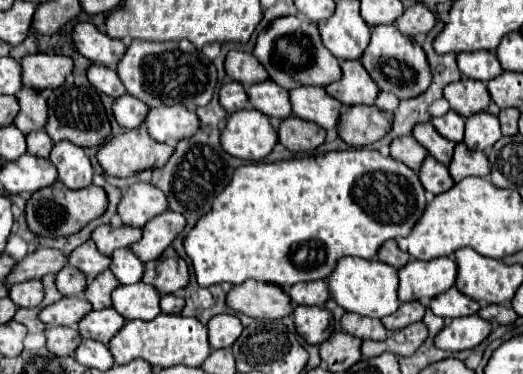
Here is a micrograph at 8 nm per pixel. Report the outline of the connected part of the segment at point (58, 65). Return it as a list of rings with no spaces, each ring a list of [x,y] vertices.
[[[31,54],[21,60],[23,84],[33,90],[59,88],[73,72],[73,60],[57,54]]]

